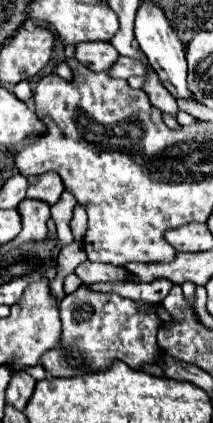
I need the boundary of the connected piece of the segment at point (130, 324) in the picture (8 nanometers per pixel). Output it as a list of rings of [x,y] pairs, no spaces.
[[[85,284],[71,294],[65,294],[59,306],[63,322],[61,346],[57,346],[57,350],[49,350],[49,354],[41,358],[43,368],[51,376],[81,376],[105,370],[113,360],[125,360],[127,366],[137,370],[145,362],[155,362],[155,354],[159,354],[157,330],[161,322],[157,314],[137,310],[137,306],[143,306],[143,302],[123,298],[113,292],[93,292]]]

